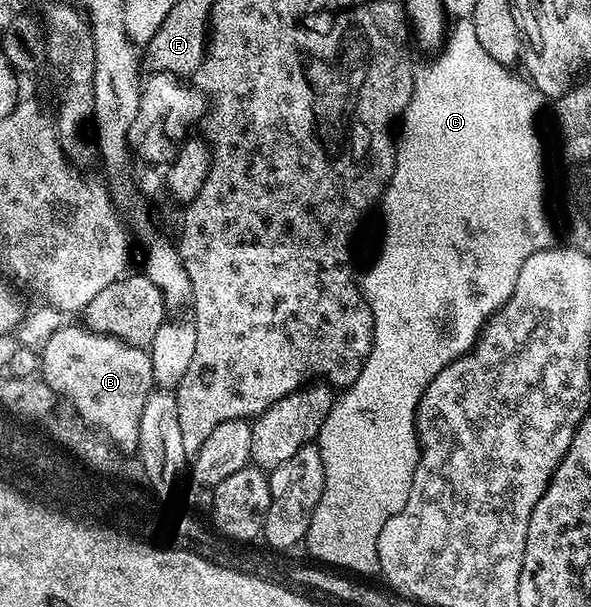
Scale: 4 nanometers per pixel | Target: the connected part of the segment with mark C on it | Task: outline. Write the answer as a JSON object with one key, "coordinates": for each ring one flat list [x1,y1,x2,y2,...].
{"coordinates":[[460,20,453,26,456,27,447,31,446,41,440,52,444,54,437,56,436,63,428,62,416,70,412,99,404,109,403,125,398,130,396,167,382,199,384,235,380,238,380,251,377,252,376,259,369,264,368,271,365,274,363,271,358,278,360,290,364,293,366,304,374,316,374,340,370,356,364,361,358,380,354,380,354,384,341,393,344,394,341,398,339,395,333,401,332,410,322,424,318,439,322,464,325,465,325,488,320,502,313,508,306,522,306,545,308,544,309,552,317,558,317,563,339,568,356,576,372,573,375,575,379,571,378,538,382,528,386,520,390,520,390,516,402,512,410,496,414,472,420,459,420,440,416,437,416,409,420,398,434,380,434,376,442,372,442,368,446,368,462,355,469,354,472,347,480,341,485,324,492,319,493,314,501,310,506,300,510,300,514,284,518,284,518,272,522,272,522,264,530,260,534,252,550,250,554,245,552,222,544,215,544,154,540,151,540,134,536,131,536,117,546,105,546,99,531,81,523,77,515,78,509,67,498,64,498,60,494,60,494,56,490,56,486,48,482,48,478,36,474,36,474,24,471,20]]}

